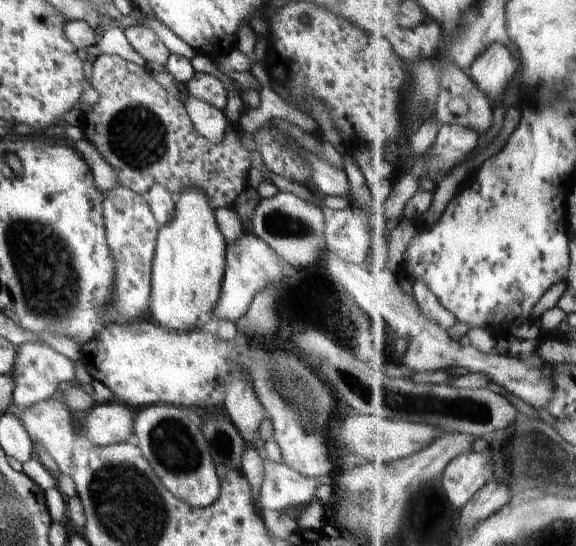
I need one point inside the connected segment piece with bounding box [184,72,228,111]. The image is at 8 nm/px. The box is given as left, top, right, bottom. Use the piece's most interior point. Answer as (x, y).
(205, 86)

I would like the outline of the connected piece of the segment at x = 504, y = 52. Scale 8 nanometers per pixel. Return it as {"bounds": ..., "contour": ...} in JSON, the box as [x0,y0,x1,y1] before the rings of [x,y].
{"bounds":[469,42,519,100],"contour":[[[494,42],[480,54],[469,73],[482,92],[500,100],[506,95],[508,84],[514,80],[518,70],[519,62],[512,52],[504,44]]]}

